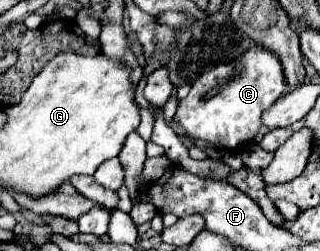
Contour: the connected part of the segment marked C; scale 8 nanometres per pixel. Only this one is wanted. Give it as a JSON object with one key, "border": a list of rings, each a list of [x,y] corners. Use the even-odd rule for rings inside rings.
{"border":[[[254,47],[232,63],[216,65],[200,75],[190,93],[180,101],[176,121],[192,135],[222,149],[236,149],[248,143],[260,131],[260,115],[286,89],[282,65],[276,53]]]}

